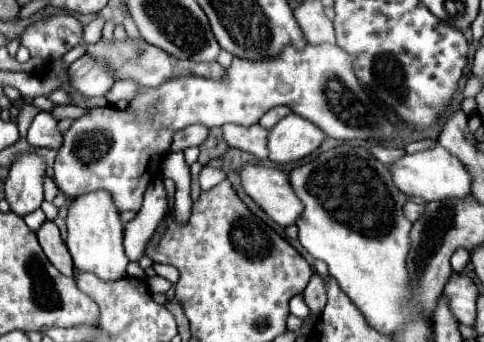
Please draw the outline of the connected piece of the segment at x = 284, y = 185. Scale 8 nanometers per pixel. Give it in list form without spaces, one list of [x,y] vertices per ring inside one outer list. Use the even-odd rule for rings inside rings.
[[[246,163],[240,167],[240,185],[246,195],[250,195],[254,203],[282,227],[296,223],[300,209],[304,209],[288,185],[288,175],[276,167]]]

